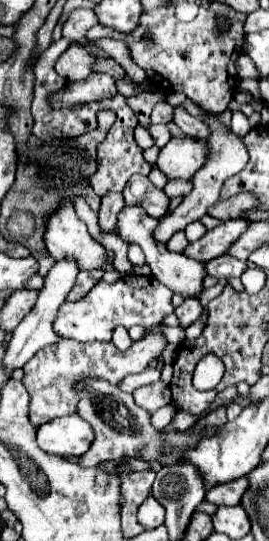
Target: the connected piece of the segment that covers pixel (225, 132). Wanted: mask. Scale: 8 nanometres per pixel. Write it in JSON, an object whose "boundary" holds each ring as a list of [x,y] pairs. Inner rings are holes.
{"boundary":[[[168,93],[167,102],[173,107],[182,106],[191,115],[196,115],[196,117],[204,119],[204,121],[210,125],[212,135],[210,135],[210,139],[208,139],[208,145],[210,145],[208,161],[206,161],[206,165],[204,165],[204,167],[202,167],[202,169],[194,175],[194,179],[192,179],[194,189],[190,191],[190,195],[186,195],[186,197],[184,197],[184,201],[182,201],[182,203],[180,203],[180,205],[172,211],[172,213],[168,213],[166,217],[162,217],[162,219],[160,219],[160,223],[158,223],[156,231],[154,231],[154,239],[156,239],[158,243],[166,243],[166,241],[168,241],[174,233],[178,233],[178,229],[184,229],[188,223],[198,221],[202,215],[206,215],[206,209],[208,209],[214,201],[218,201],[218,195],[220,195],[222,183],[224,183],[230,175],[236,175],[238,171],[242,171],[242,169],[246,167],[246,163],[248,163],[246,147],[244,147],[242,139],[240,139],[236,133],[232,133],[230,129],[226,129],[224,125],[220,125],[220,123],[212,117],[212,115],[208,115],[206,111],[202,111],[198,105],[194,105],[194,103],[187,101],[187,99],[183,99],[182,101],[182,93]]]}

